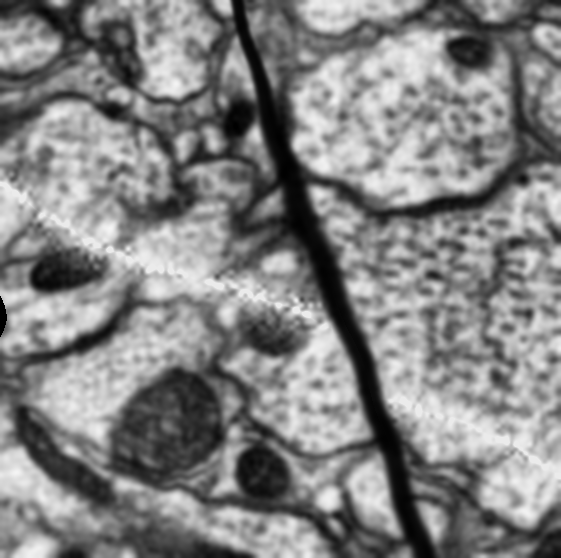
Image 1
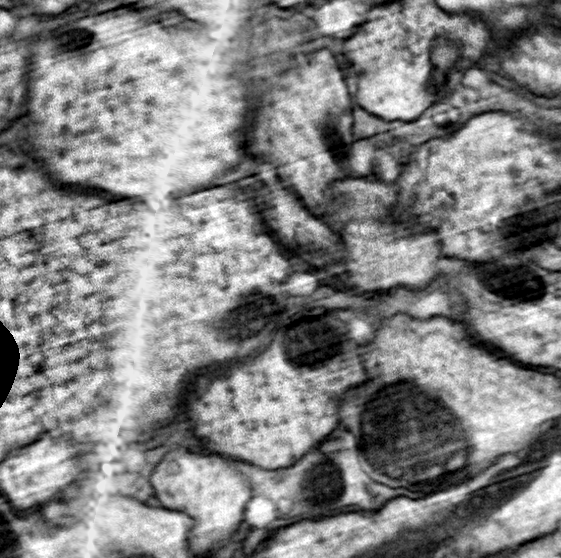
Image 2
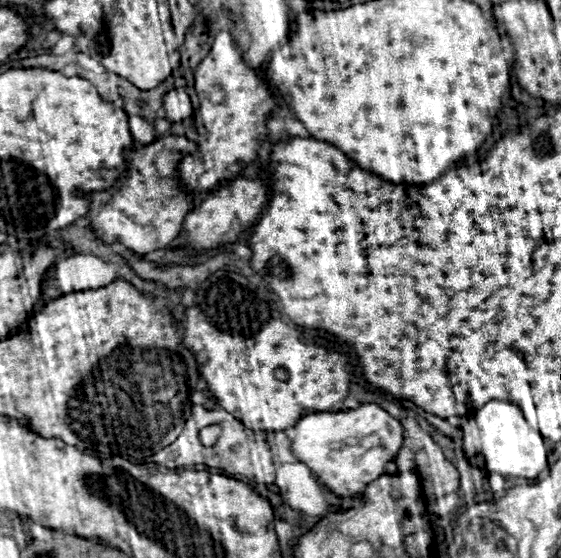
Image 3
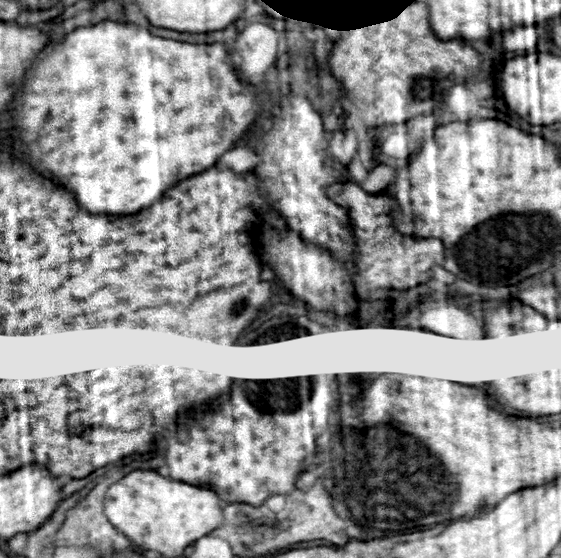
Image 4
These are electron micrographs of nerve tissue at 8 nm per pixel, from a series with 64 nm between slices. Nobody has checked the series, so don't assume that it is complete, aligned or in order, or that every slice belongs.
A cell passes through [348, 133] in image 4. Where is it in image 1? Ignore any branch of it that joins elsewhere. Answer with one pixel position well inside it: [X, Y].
[216, 142]

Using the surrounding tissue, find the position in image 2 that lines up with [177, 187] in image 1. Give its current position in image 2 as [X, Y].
[393, 207]

